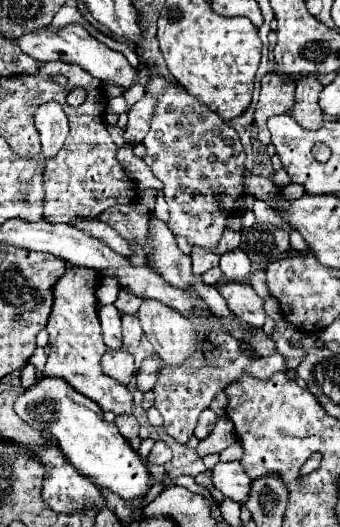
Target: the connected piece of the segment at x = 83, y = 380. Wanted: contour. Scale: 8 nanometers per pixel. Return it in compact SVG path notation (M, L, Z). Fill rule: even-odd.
M67 267L67 273L55 283L55 303L49 315L47 331L49 331L49 357L43 369L45 377L65 379L75 391L95 401L103 411L113 411L115 415L131 415L133 413L133 395L131 391L101 369L101 357L107 351L103 343L101 325L97 319L97 301L95 289L99 285L99 273L87 267Z

